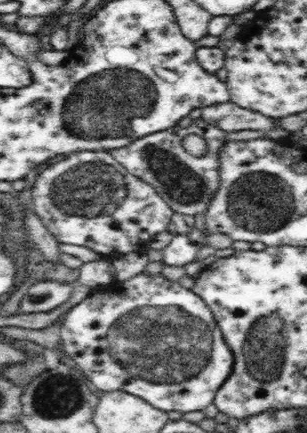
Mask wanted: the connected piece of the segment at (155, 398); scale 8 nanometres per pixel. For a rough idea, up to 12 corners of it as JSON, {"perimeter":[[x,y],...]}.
{"perimeter":[[113,280],[65,314],[94,391],[203,412],[233,354],[199,294]]}

